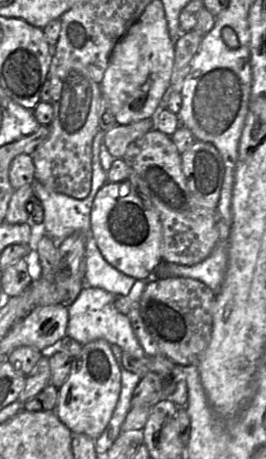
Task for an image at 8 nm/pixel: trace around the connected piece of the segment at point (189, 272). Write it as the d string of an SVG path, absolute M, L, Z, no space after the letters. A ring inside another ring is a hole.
M218 217L218 241L210 255L202 262L185 266L171 262L162 262L156 269L154 277L184 277L203 282L215 294L223 283L228 263L228 247L231 226ZM164 264L164 268L163 268Z

